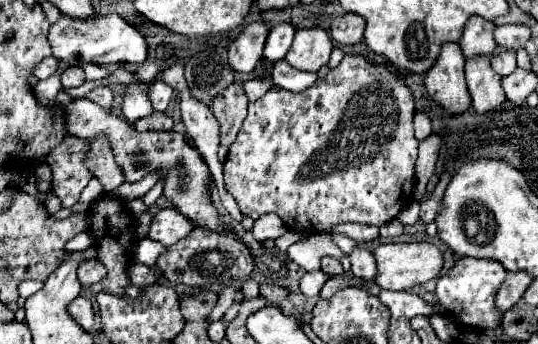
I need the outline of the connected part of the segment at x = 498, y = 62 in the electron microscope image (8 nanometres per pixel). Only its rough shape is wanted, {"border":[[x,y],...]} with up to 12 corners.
{"border":[[500,51],[490,65],[500,77],[514,73],[516,55]]}

